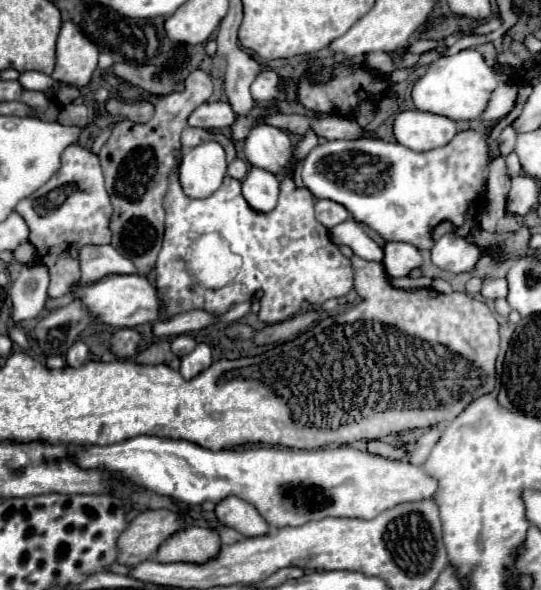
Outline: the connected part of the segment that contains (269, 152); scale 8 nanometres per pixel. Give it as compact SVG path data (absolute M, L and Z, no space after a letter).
M260 123L254 125L244 139L244 153L250 165L280 173L286 171L292 163L292 141L286 131Z

